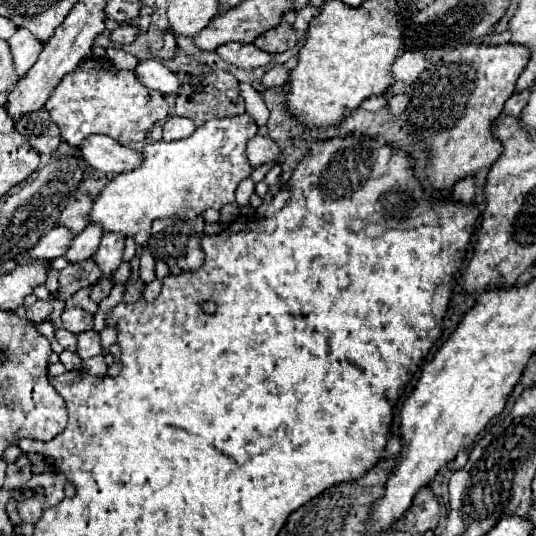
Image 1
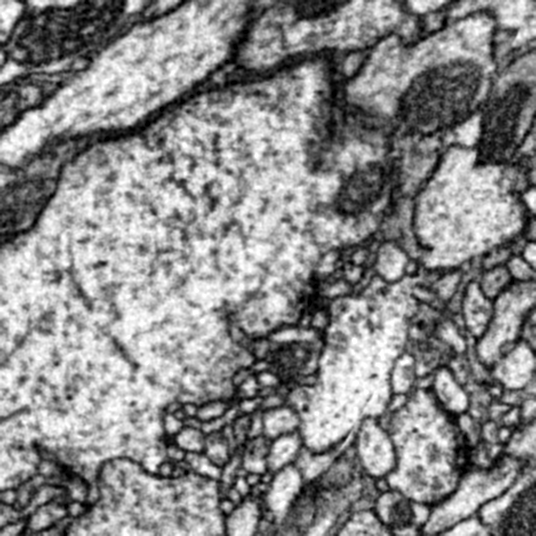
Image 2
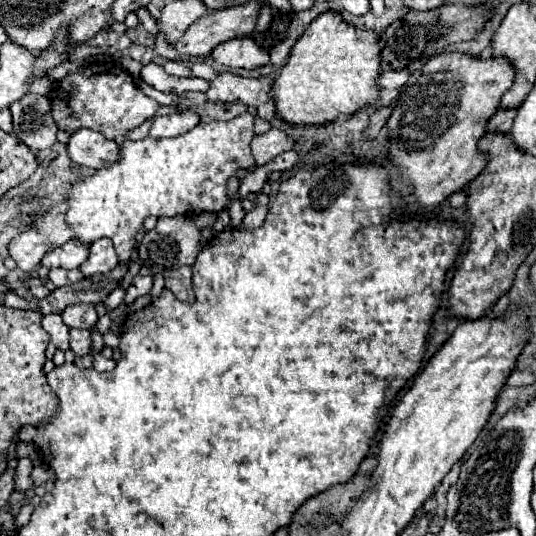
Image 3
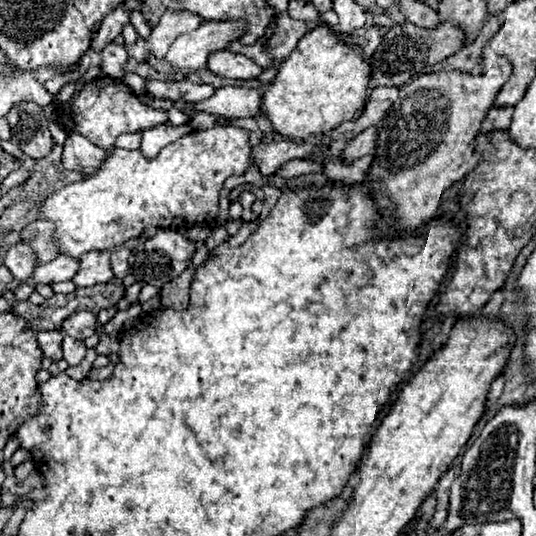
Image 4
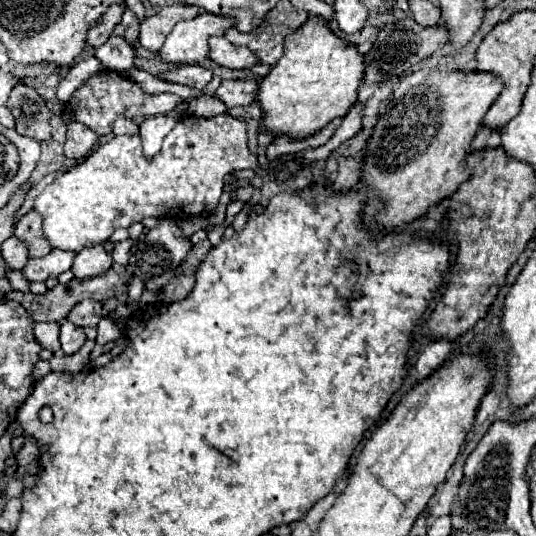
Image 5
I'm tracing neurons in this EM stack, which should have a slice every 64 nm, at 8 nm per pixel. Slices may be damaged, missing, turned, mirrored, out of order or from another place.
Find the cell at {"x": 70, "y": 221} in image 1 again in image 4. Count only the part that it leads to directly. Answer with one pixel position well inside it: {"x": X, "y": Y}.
{"x": 39, "y": 233}

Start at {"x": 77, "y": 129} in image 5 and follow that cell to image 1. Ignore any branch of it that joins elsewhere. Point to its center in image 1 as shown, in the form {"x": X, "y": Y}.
{"x": 105, "y": 154}

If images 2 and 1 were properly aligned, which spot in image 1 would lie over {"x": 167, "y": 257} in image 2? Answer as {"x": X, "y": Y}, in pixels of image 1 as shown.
{"x": 266, "y": 372}

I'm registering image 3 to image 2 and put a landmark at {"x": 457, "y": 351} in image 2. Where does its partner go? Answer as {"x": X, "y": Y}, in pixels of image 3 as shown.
{"x": 200, "y": 72}

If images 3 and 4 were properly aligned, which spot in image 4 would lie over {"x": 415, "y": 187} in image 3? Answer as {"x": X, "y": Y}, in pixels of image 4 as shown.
{"x": 413, "y": 197}

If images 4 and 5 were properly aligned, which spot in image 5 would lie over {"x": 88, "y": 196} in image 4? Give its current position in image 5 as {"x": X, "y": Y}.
{"x": 90, "y": 186}

